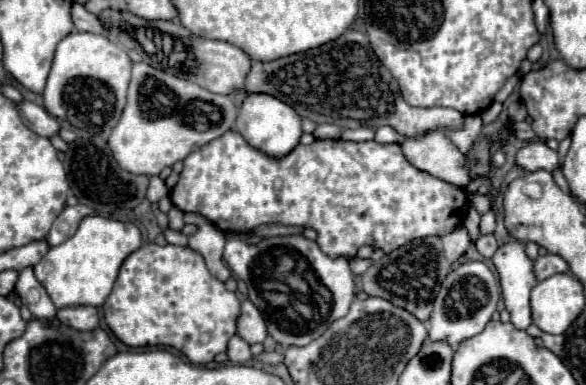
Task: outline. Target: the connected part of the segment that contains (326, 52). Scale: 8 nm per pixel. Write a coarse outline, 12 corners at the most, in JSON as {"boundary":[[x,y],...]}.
{"boundary":[[365,33],[269,63],[269,93],[315,123],[407,137],[463,123],[405,103]]}

